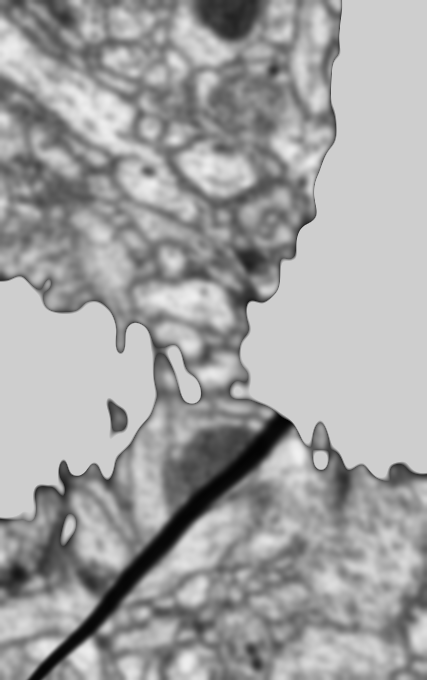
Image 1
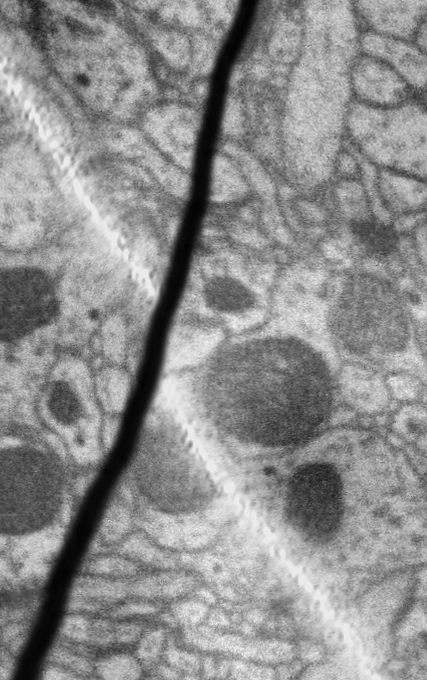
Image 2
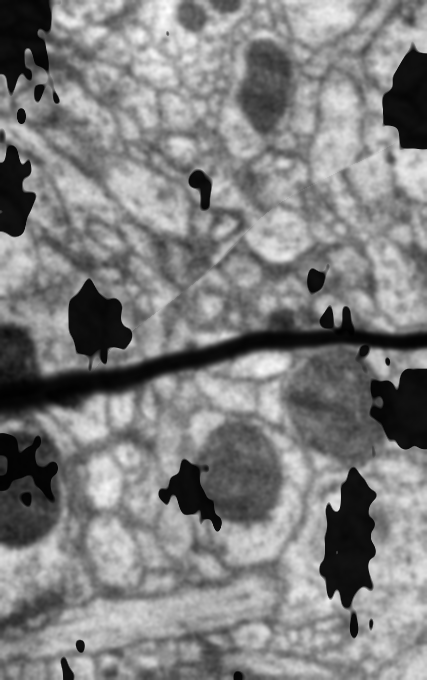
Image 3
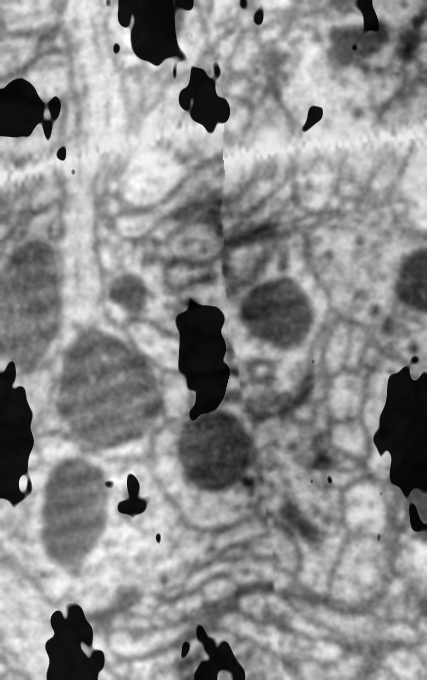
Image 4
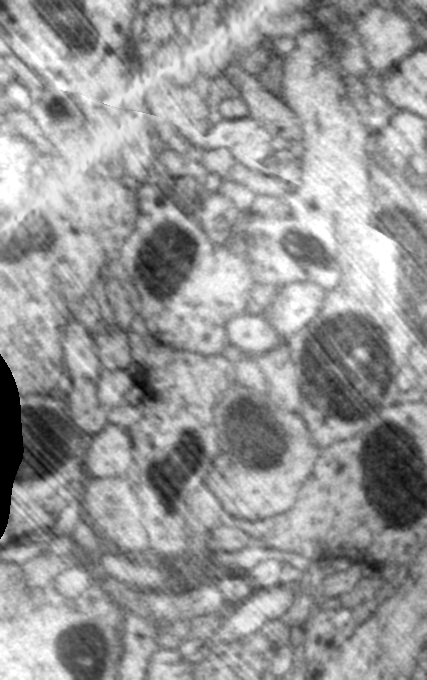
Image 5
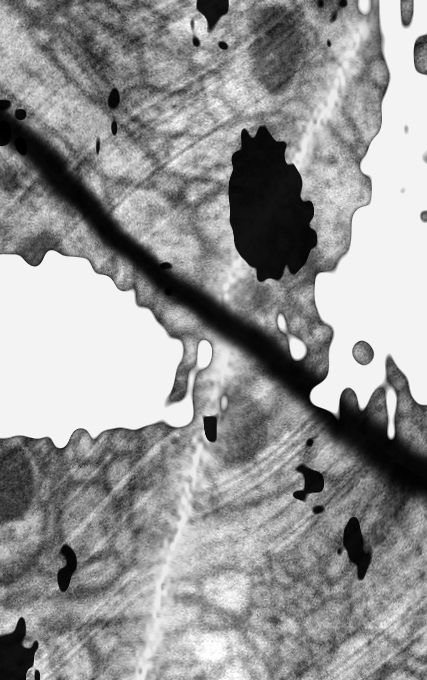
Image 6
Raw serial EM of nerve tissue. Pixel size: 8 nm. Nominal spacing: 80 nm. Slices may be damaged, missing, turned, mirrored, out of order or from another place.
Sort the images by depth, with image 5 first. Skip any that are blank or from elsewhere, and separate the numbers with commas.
5, 4, 2, 3, 1, 6

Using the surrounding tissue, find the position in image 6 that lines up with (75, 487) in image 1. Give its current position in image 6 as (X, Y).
(76, 486)

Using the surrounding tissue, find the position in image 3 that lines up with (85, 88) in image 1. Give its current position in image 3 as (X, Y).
(133, 174)

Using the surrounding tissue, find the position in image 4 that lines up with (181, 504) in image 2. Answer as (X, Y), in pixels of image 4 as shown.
(209, 484)

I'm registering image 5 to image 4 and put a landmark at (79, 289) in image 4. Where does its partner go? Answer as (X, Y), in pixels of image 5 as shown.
(372, 267)

